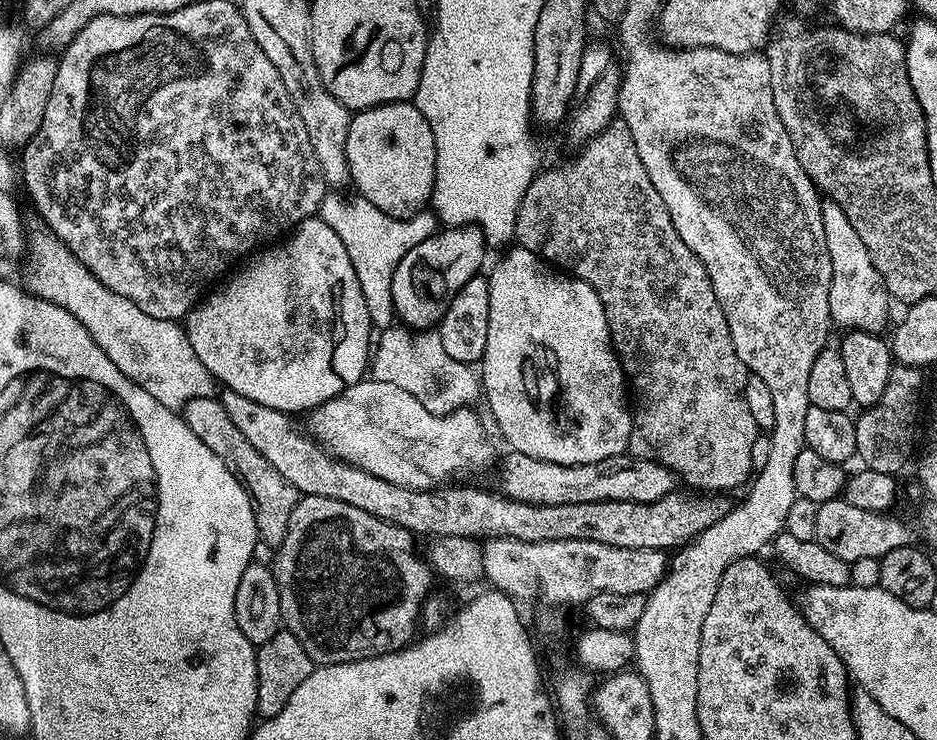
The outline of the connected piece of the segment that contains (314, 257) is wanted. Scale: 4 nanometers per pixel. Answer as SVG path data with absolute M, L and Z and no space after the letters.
M315 215L297 224L285 240L288 241L284 245L276 242L263 250L257 251L247 261L249 264L237 276L229 275L219 285L221 288L217 292L209 291L206 299L197 303L196 307L188 313L186 331L190 338L190 346L194 346L194 354L198 354L198 362L202 362L202 366L206 366L206 370L212 375L213 381L220 383L221 380L224 383L223 387L227 391L242 394L242 398L250 398L262 406L270 406L279 412L287 412L289 414L301 412L301 414L307 414L313 408L317 408L318 405L324 404L330 398L336 397L339 393L344 392L351 385L359 383L365 377L370 362L370 349L372 346L372 336L370 340L370 334L372 334L372 327L369 310L366 308L361 286L358 283L358 276L354 273L354 266L351 265L350 256L346 253L346 246L343 245L342 238L338 238L338 234L334 234L334 230L330 230L330 226L326 226L326 222L320 219L319 215Z

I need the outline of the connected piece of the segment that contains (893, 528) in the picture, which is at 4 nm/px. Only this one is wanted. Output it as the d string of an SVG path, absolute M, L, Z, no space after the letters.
M843 498L828 500L821 504L818 510L818 530L815 539L822 546L826 546L826 550L830 550L830 554L838 554L838 558L849 562L858 558L880 558L890 554L890 550L901 548L910 540L907 530L898 521L891 520L890 517L891 515L882 512L858 510L858 506L850 506L850 502L846 502Z

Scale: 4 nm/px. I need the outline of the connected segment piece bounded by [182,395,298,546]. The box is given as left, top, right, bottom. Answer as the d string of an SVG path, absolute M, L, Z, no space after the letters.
M215 395L194 398L184 405L182 415L190 430L194 430L194 434L198 434L198 438L202 438L202 442L206 442L210 450L214 450L214 454L223 458L232 473L239 476L244 487L248 489L248 495L252 497L252 507L256 509L256 531L259 539L273 546L281 544L286 538L290 514L298 499L296 487L246 440L246 434L242 434L238 426L234 426L230 414L226 414L224 403Z

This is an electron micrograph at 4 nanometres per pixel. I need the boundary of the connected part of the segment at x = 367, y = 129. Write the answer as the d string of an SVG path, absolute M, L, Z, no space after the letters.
M415 103L379 104L376 108L357 111L346 134L346 158L354 188L356 184L355 191L374 202L378 210L400 220L409 220L414 214L429 207L436 177L436 143L430 130L430 122L426 122L424 115L416 109Z

